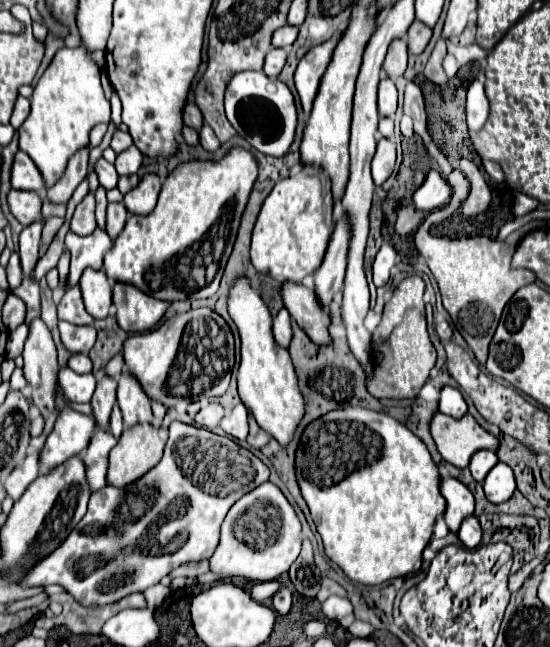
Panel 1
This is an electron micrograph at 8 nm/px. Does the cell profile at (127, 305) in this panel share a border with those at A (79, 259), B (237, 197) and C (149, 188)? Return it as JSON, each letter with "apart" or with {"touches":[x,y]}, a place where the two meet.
{"A":"apart","B":{"touches":[143,292]},"C":"apart"}

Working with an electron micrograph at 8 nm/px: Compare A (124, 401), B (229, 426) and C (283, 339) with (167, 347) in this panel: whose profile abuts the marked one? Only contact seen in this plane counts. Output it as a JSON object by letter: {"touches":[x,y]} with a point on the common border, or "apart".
{"A":{"touches":[139,384]},"B":"apart","C":"apart"}

